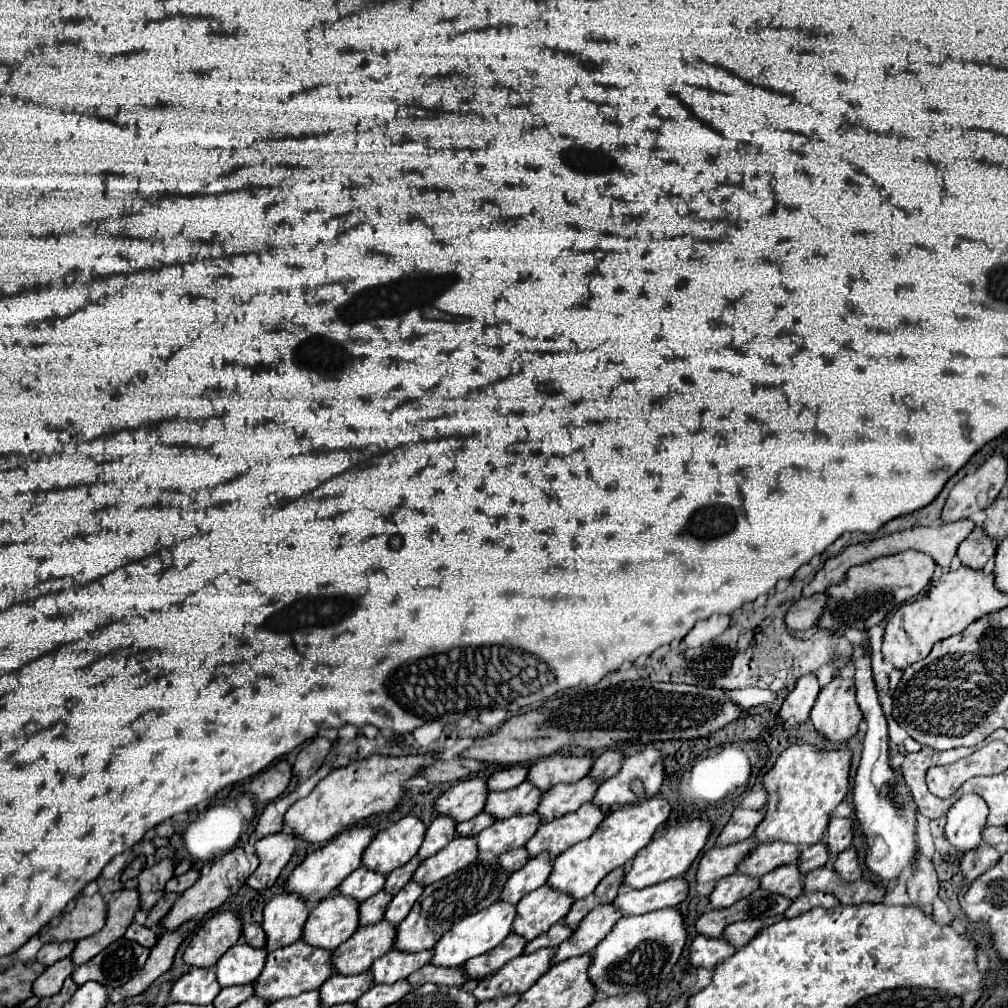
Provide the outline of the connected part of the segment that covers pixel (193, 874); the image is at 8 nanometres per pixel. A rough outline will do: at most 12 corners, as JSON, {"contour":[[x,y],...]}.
{"contour":[[196,869],[186,875],[172,877],[166,883],[166,893],[184,893],[198,879]]}

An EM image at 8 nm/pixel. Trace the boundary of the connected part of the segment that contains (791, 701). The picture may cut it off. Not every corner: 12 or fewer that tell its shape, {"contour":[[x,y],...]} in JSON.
{"contour":[[804,675],[782,703],[782,721],[802,725],[820,693],[816,675]]}

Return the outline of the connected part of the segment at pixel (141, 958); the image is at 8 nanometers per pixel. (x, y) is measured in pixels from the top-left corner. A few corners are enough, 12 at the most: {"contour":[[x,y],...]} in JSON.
{"contour":[[122,937],[76,967],[78,985],[114,989],[144,967],[150,949]]}

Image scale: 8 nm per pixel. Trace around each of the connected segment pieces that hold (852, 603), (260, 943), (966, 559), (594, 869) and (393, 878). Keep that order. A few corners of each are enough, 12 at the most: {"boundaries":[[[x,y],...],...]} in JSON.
{"boundaries":[[[922,551],[878,557],[826,591],[818,625],[880,625],[930,583]],[[254,925],[242,927],[242,939],[254,949],[266,945],[264,929]],[[976,527],[958,547],[964,567],[982,569],[996,541]],[[652,797],[614,809],[552,863],[548,887],[574,899],[624,867],[668,819]],[[414,857],[386,875],[384,891],[396,893],[410,881],[420,865]]]}

